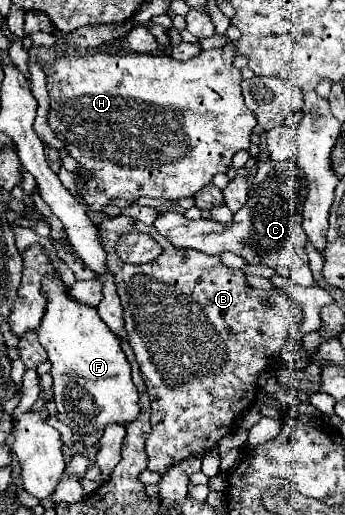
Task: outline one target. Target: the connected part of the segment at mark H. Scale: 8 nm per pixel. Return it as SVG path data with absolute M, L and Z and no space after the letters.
M227 43L221 49L213 51L201 51L197 57L189 61L177 61L167 55L139 55L139 53L93 53L85 57L61 57L55 63L45 67L47 73L47 89L51 97L51 111L49 111L49 125L55 129L57 137L65 141L67 151L71 157L75 157L83 171L93 173L95 179L87 179L87 187L83 191L83 201L93 209L101 211L111 199L125 199L135 201L137 197L161 197L161 199L179 199L179 197L193 197L195 191L199 191L203 185L209 185L215 173L225 173L231 157L241 151L249 149L249 137L253 127L257 125L255 115L245 107L243 95L241 95L241 71L233 65L233 57L237 55L237 49L233 43Z

